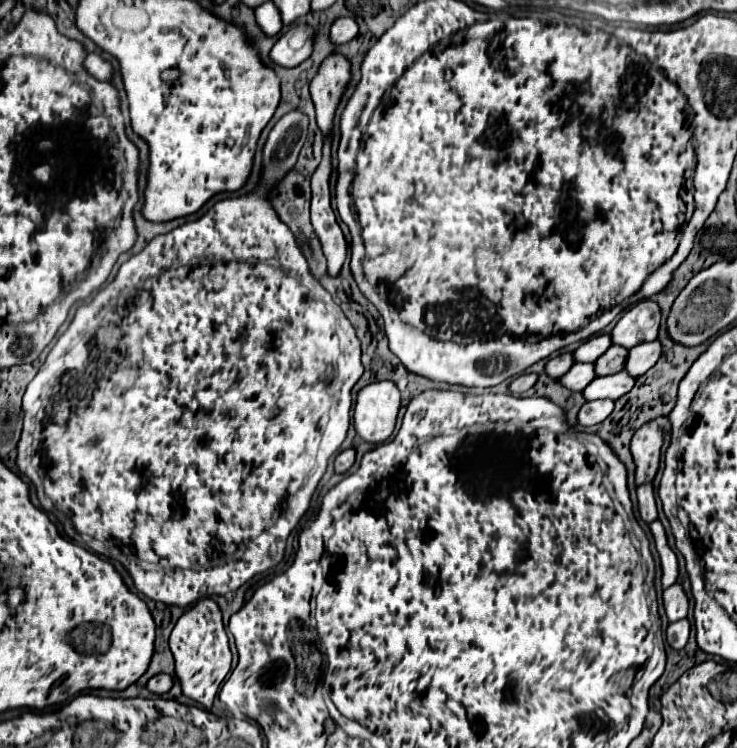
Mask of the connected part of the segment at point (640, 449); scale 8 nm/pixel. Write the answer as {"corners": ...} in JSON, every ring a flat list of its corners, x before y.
{"corners":[[658,423,644,425,644,429,638,429,638,433,634,433,630,451,636,465,636,473,634,473,636,485,654,479,660,463,660,447,662,447,662,433,658,429]]}

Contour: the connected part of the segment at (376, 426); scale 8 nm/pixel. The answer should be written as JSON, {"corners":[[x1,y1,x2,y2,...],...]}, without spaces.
{"corners":[[378,381,360,389,354,405,354,427,368,443,384,443,400,409,400,391,392,381]]}

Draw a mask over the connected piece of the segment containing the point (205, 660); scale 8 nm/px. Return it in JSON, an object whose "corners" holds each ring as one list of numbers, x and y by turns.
{"corners":[[200,599,178,619,170,635,170,651,176,659,176,677,180,679,182,693,198,701,202,707,210,709,220,683,232,667,228,635,224,631,222,613,214,599]]}

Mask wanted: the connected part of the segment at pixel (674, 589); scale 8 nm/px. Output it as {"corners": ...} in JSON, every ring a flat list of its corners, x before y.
{"corners":[[672,585,662,593,662,603,668,615,668,621,680,621,688,615,688,597,680,585]]}

